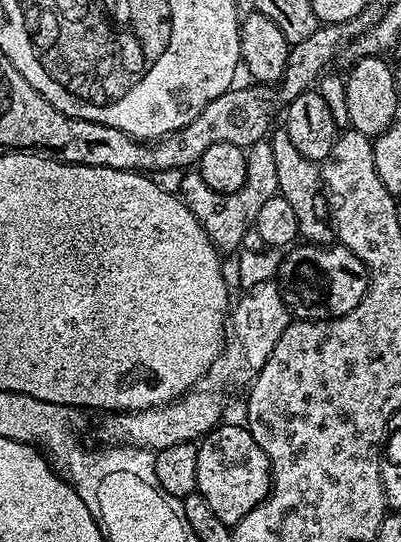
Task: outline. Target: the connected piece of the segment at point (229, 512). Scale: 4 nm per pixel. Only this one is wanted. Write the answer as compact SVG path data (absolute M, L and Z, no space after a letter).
M222 422L197 444L197 491L207 498L207 506L227 525L238 524L269 496L271 465L267 454L251 438L248 427Z

